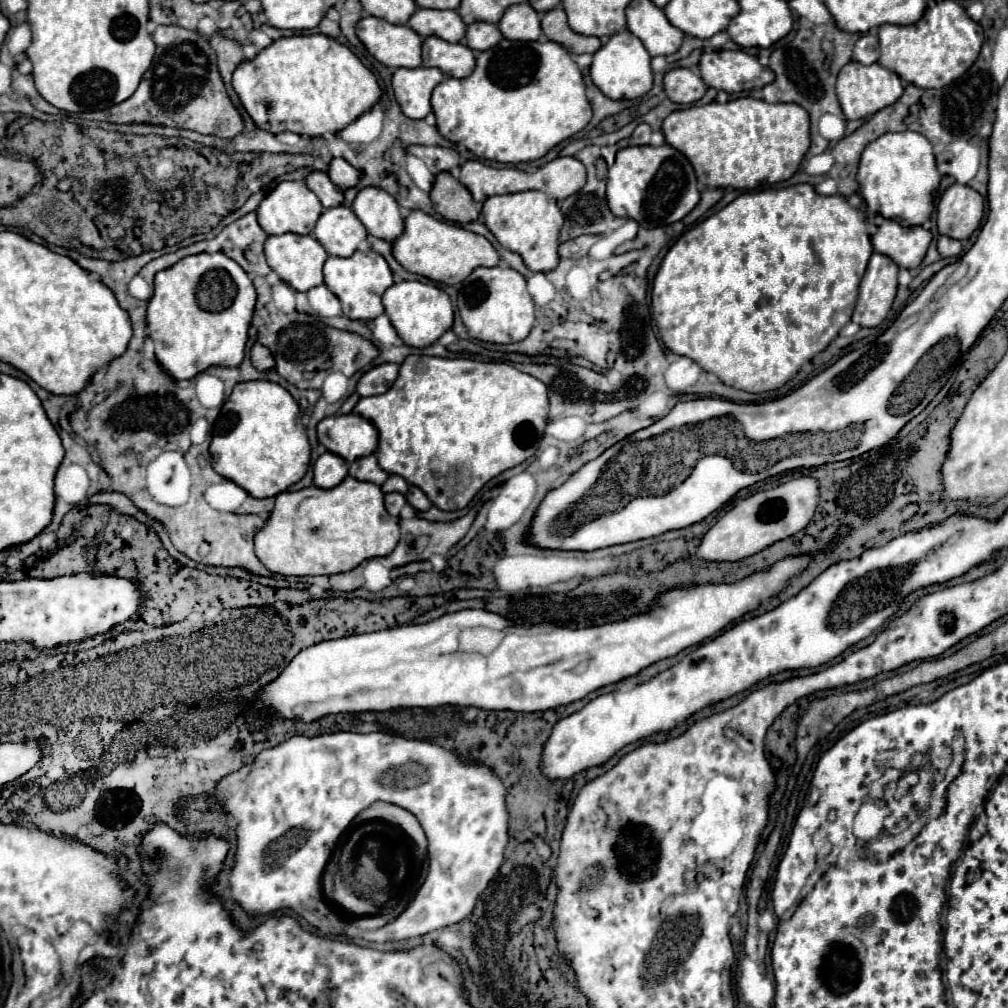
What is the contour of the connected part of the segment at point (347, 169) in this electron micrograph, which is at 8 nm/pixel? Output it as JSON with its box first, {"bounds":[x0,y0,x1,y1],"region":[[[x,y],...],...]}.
{"bounds":[327,157,359,189],"region":[[[333,157],[331,163],[329,163],[329,171],[327,171],[329,179],[341,187],[341,189],[349,189],[349,187],[355,187],[357,181],[359,181],[359,171],[355,167],[351,167],[345,159],[339,159],[339,157]]]}

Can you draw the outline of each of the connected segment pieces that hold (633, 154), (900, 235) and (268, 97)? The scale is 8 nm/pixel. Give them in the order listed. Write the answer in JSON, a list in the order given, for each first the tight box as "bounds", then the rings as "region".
[{"bounds":[607,145,699,227],"region":[[[669,145],[625,147],[607,177],[607,203],[615,217],[635,219],[641,227],[663,227],[683,219],[697,203],[699,189],[691,163]]]},{"bounds":[871,219,931,269],"region":[[[885,219],[871,241],[877,253],[891,257],[899,267],[915,269],[927,253],[931,233],[923,227],[903,227],[897,221]]]},{"bounds":[233,35,381,135],"region":[[[293,35],[273,41],[255,59],[241,63],[233,73],[233,87],[255,125],[269,133],[293,131],[299,135],[337,133],[367,113],[381,99],[381,87],[375,75],[347,47],[327,35]]]}]

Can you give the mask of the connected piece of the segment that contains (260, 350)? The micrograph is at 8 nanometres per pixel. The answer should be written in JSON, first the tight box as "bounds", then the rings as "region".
{"bounds":[251,343,275,371],"region":[[[255,343],[251,347],[251,363],[257,371],[269,371],[275,367],[275,361],[273,361],[273,355],[269,353],[267,347],[263,347],[261,343]]]}

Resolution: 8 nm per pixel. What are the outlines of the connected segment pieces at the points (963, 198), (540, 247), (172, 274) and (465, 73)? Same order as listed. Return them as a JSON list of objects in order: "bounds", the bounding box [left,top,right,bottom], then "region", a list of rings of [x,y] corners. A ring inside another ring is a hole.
[{"bounds":[937,183,983,239],"region":[[[955,183],[945,189],[937,207],[939,233],[953,239],[967,239],[979,227],[983,213],[983,197],[969,185]]]},{"bounds":[483,191,563,271],"region":[[[521,191],[511,195],[493,195],[483,203],[483,217],[495,239],[509,251],[515,251],[531,271],[553,271],[559,263],[559,231],[563,213],[557,203],[541,191]]]},{"bounds":[147,253,255,379],"region":[[[199,253],[181,259],[173,267],[155,275],[155,295],[149,301],[147,325],[149,337],[155,343],[155,357],[159,365],[173,379],[191,379],[197,373],[213,367],[237,367],[245,355],[247,331],[255,309],[255,287],[247,273],[225,253]],[[205,269],[225,269],[233,281],[237,281],[237,301],[225,309],[225,313],[201,313],[193,305],[193,289],[201,281]]]},{"bounds":[423,37,475,77],"region":[[[427,37],[423,43],[423,65],[437,67],[449,77],[469,77],[475,69],[475,53],[463,43]]]}]

